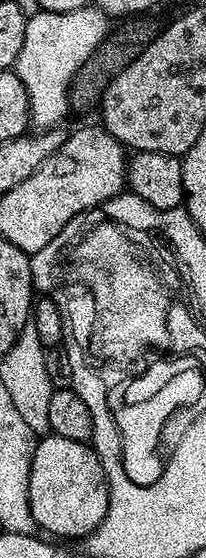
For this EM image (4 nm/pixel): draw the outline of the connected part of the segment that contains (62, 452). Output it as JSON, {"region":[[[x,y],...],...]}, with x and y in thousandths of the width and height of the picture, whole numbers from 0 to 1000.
{"region":[[[248,778],[180,787],[146,835],[136,898],[146,921],[199,955],[238,953],[214,957],[252,964],[442,961],[505,932],[524,912],[524,860],[442,794],[359,792],[359,785]]]}

